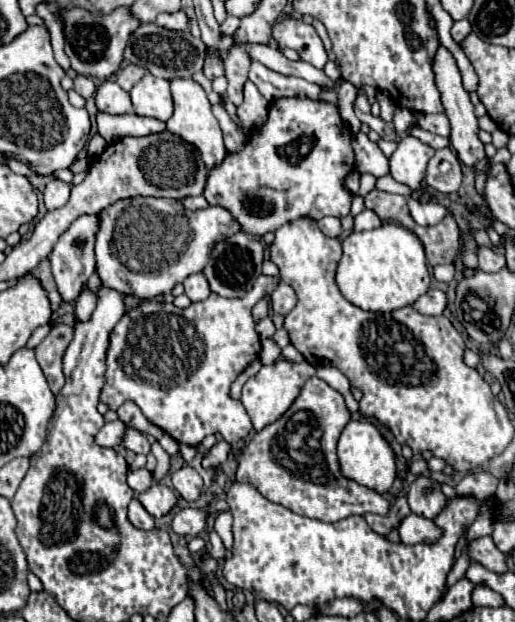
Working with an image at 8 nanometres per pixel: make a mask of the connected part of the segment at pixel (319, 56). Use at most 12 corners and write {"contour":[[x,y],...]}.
{"contour":[[302,19],[278,23],[280,49],[322,69],[328,61],[316,29]]}

